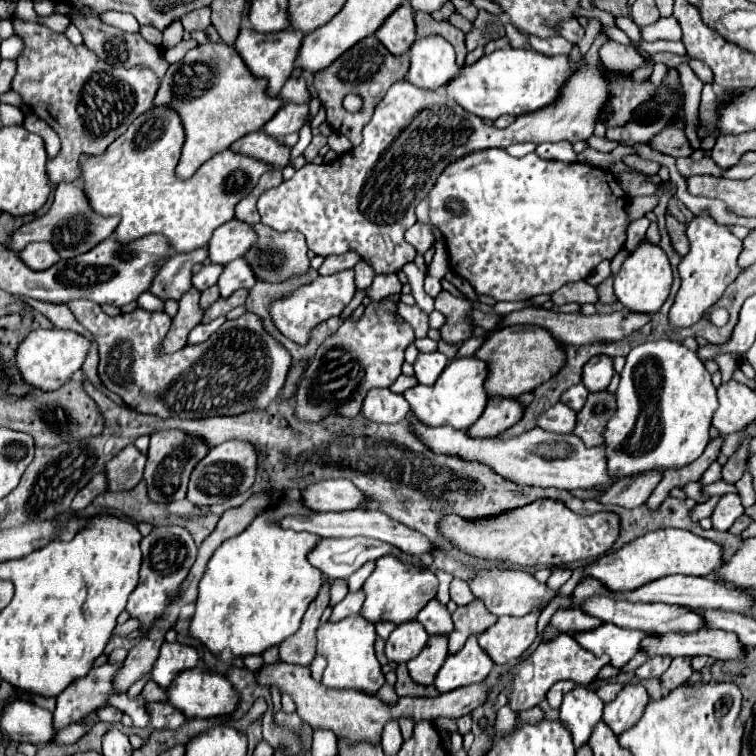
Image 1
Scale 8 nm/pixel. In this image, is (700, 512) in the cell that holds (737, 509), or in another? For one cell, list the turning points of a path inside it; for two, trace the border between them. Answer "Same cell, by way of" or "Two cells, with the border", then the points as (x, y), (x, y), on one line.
Two cells, with the border (711, 517), (713, 515), (714, 509), (717, 507), (718, 501), (722, 498), (722, 496)

